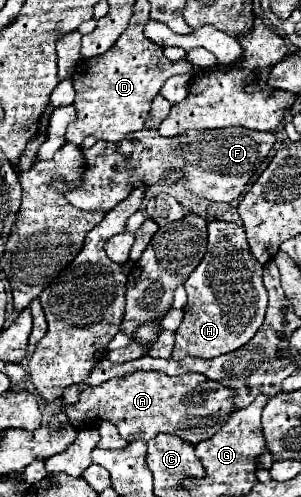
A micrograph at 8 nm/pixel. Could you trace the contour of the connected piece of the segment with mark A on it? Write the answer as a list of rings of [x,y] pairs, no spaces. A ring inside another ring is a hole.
[[[136,371],[98,387],[86,387],[74,407],[64,405],[64,415],[68,423],[76,423],[80,429],[96,429],[100,421],[112,421],[126,441],[150,441],[160,433],[170,433],[196,445],[214,437],[236,411],[232,393],[230,387],[198,373],[168,377],[154,371]]]

